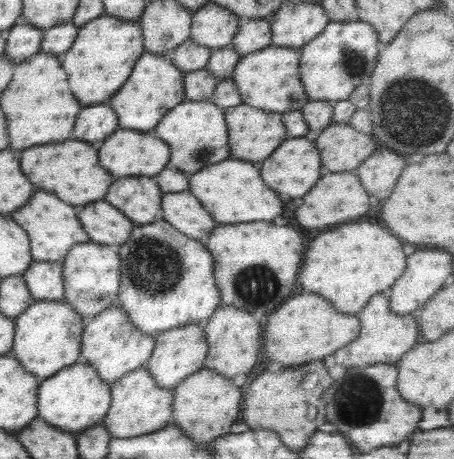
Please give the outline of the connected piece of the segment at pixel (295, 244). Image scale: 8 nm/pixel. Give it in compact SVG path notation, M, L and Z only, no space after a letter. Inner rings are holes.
M242 223L242 225L220 225L212 230L206 238L205 246L214 255L214 279L220 292L220 307L234 306L244 311L249 311L260 322L261 327L268 321L268 315L272 315L284 301L288 301L290 293L296 287L298 271L302 265L304 255L304 243L302 235L286 225L274 225L274 223Z

